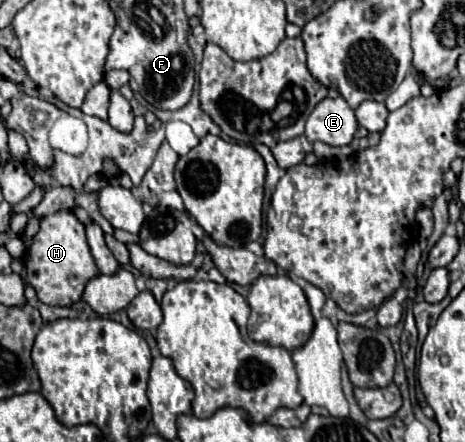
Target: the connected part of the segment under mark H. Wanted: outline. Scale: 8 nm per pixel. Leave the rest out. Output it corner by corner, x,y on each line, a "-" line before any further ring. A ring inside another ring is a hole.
68,209
40,219
40,231
34,235
22,261
26,267
28,283
34,287
38,299
46,305
70,305
80,301
86,283
98,275
98,267
86,243
84,225

